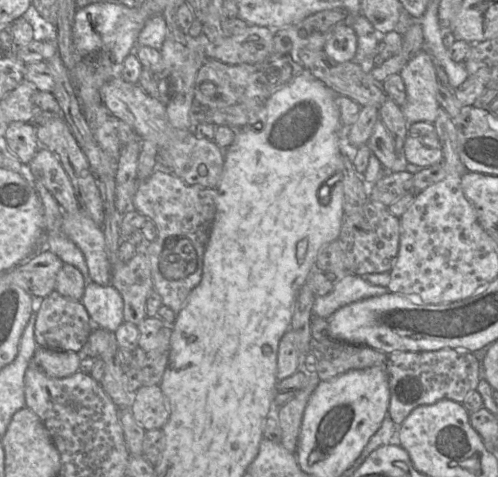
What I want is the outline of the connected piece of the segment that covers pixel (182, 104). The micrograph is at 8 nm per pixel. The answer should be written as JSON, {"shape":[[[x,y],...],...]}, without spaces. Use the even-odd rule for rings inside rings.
{"shape":[[[202,33],[198,37],[186,34],[186,43],[180,44],[172,38],[166,38],[159,52],[163,60],[163,80],[168,85],[167,116],[173,127],[181,130],[191,130],[190,109],[195,101],[195,79],[200,67],[207,60],[206,46],[208,40]]]}

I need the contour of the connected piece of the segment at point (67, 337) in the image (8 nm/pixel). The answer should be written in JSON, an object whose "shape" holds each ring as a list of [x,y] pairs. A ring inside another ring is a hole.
{"shape":[[[53,291],[43,298],[36,313],[34,334],[37,344],[42,348],[78,353],[86,344],[93,327],[94,324],[81,301],[67,298]]]}

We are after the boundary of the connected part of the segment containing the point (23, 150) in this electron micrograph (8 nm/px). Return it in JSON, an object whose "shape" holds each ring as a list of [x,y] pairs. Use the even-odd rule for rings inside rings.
{"shape":[[[14,122],[1,130],[8,149],[22,162],[29,163],[40,147],[33,123]]]}

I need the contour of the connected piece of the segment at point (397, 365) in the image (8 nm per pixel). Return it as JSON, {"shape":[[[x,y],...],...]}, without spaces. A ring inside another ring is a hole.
{"shape":[[[467,350],[396,351],[387,354],[385,368],[390,391],[388,416],[397,426],[420,405],[434,404],[442,399],[463,403],[477,389],[481,379],[481,361],[476,354]]]}

